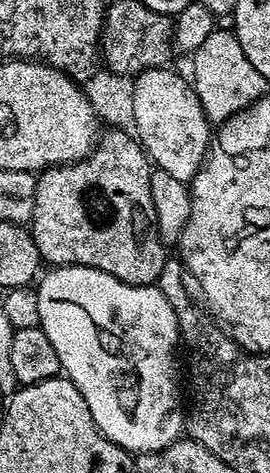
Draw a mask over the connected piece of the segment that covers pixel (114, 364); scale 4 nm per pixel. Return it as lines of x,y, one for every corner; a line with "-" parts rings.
55,266
46,269
40,275
35,289
39,300
41,330
47,336
47,340
51,340
51,348
55,348
55,356
59,356
59,364
64,377
73,382
75,388
79,388
83,400
87,400
87,408
91,408
91,420
95,420
101,435
134,455
150,454
156,450
162,450
182,437
187,410
183,405
183,398
181,402
181,390
177,387
177,362
173,359
173,353
179,350
177,321
175,320
175,308
171,308
171,304
167,304
167,296
163,296
159,287
155,284
152,286
132,286
107,272
92,270
90,266

